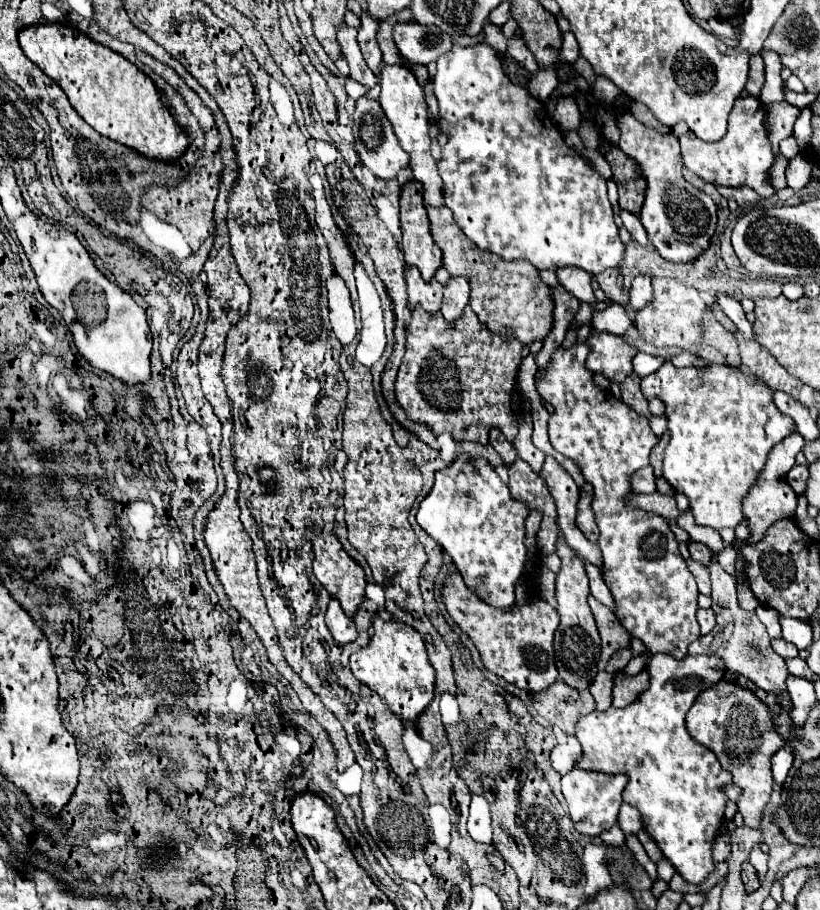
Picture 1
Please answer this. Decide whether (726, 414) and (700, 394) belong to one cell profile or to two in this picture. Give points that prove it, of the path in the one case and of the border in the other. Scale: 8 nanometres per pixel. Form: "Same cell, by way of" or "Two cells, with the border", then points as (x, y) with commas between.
Same cell, by way of (711, 409)

